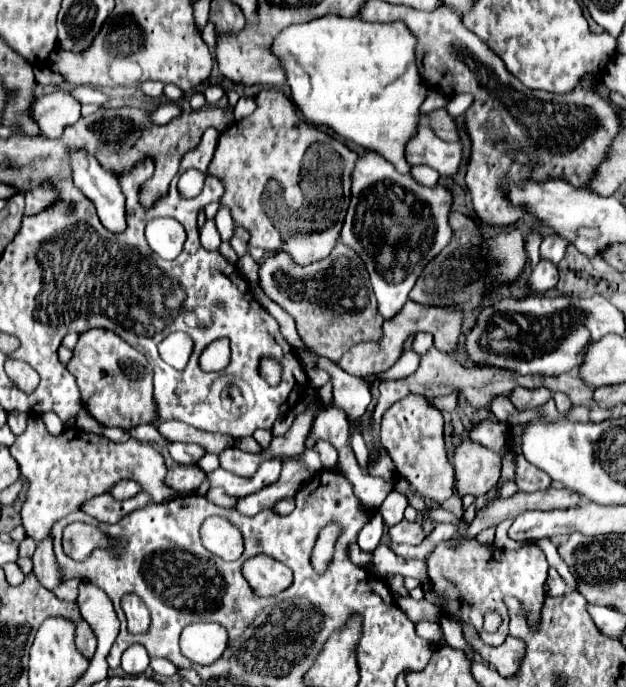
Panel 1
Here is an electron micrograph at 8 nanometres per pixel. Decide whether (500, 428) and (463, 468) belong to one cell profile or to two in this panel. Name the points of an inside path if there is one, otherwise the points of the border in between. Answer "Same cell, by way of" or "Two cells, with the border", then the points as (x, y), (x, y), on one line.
Two cells, with the border (467, 436), (469, 438), (472, 438), (474, 441), (477, 441), (478, 443), (485, 445), (488, 449), (491, 449), (495, 452), (499, 452)

